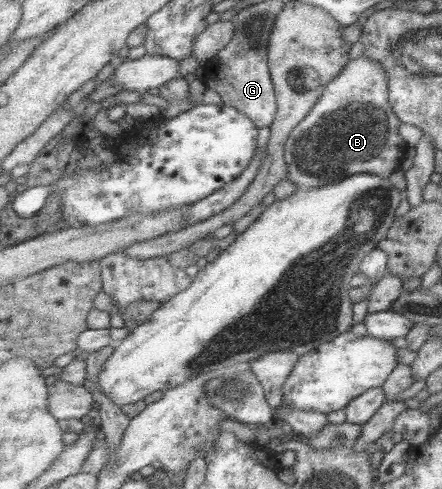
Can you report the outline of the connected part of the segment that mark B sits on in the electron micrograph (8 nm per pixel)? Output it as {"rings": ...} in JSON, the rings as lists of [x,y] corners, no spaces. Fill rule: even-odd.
{"rings":[[[362,55],[326,87],[311,114],[287,139],[289,179],[296,186],[320,188],[360,173],[388,178],[392,169],[401,168],[406,145],[398,137],[398,119],[386,103],[386,83],[383,68]]]}

